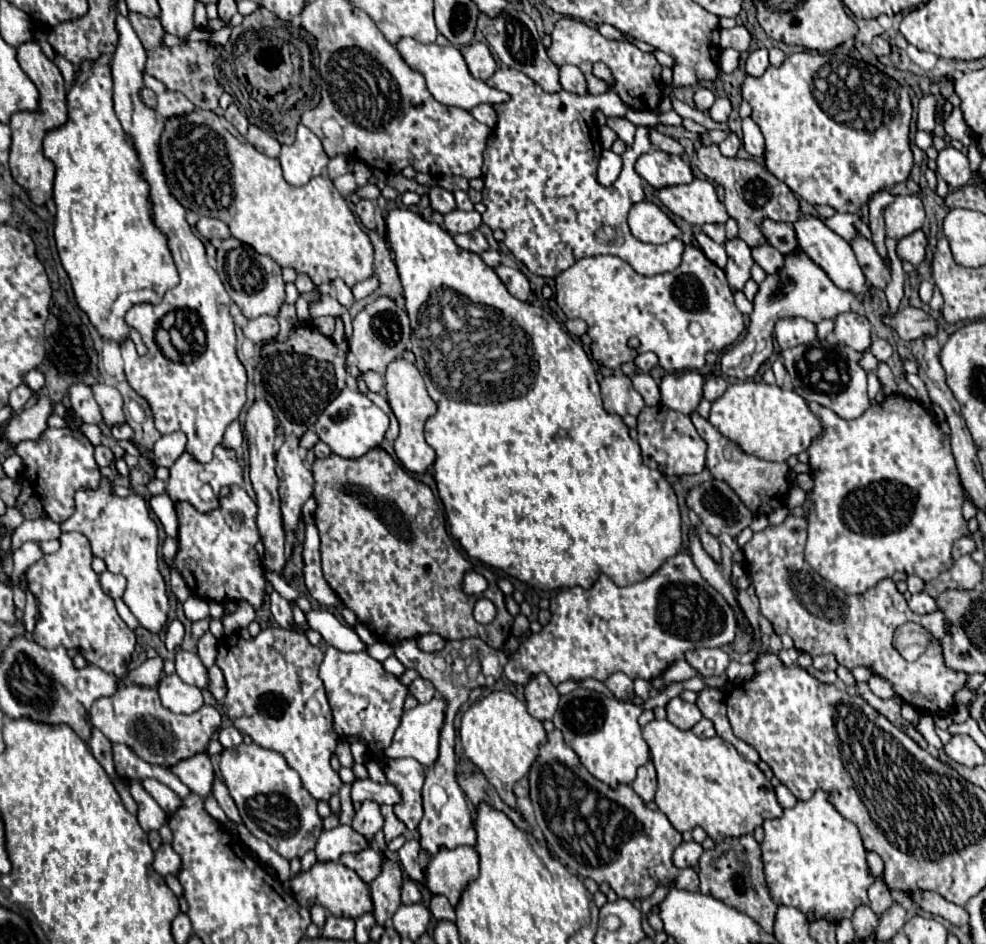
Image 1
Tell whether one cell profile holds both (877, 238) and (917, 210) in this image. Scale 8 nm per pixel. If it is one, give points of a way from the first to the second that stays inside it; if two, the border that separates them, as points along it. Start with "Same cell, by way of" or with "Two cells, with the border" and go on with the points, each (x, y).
Two cells, with the border (887, 236), (885, 231), (884, 210), (890, 204), (892, 204), (892, 202), (894, 202), (895, 196)

